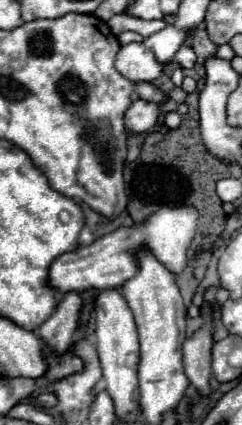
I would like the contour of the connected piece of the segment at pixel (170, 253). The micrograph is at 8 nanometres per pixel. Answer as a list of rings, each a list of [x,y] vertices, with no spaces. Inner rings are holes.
[[[192,206],[166,208],[152,214],[152,218],[134,226],[120,226],[118,230],[94,240],[88,246],[78,246],[72,252],[58,256],[48,270],[48,286],[58,294],[66,292],[86,292],[86,290],[104,290],[104,286],[122,286],[132,274],[136,274],[136,260],[130,254],[132,250],[146,246],[152,254],[168,266],[174,274],[180,274],[186,266],[186,250],[194,238],[198,222],[198,212]]]

